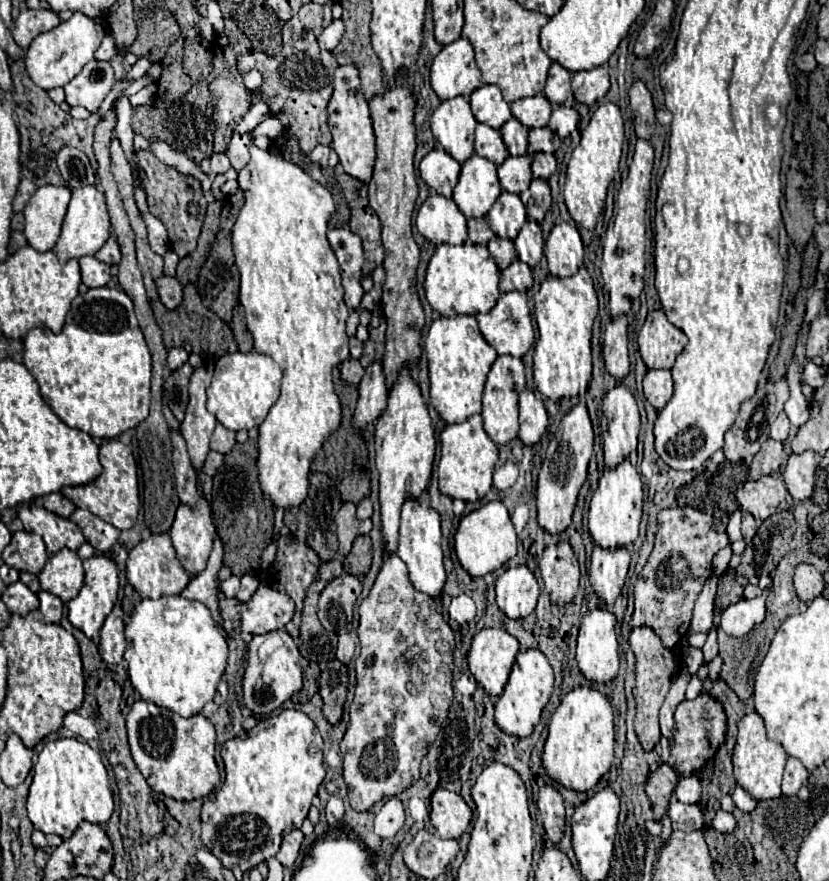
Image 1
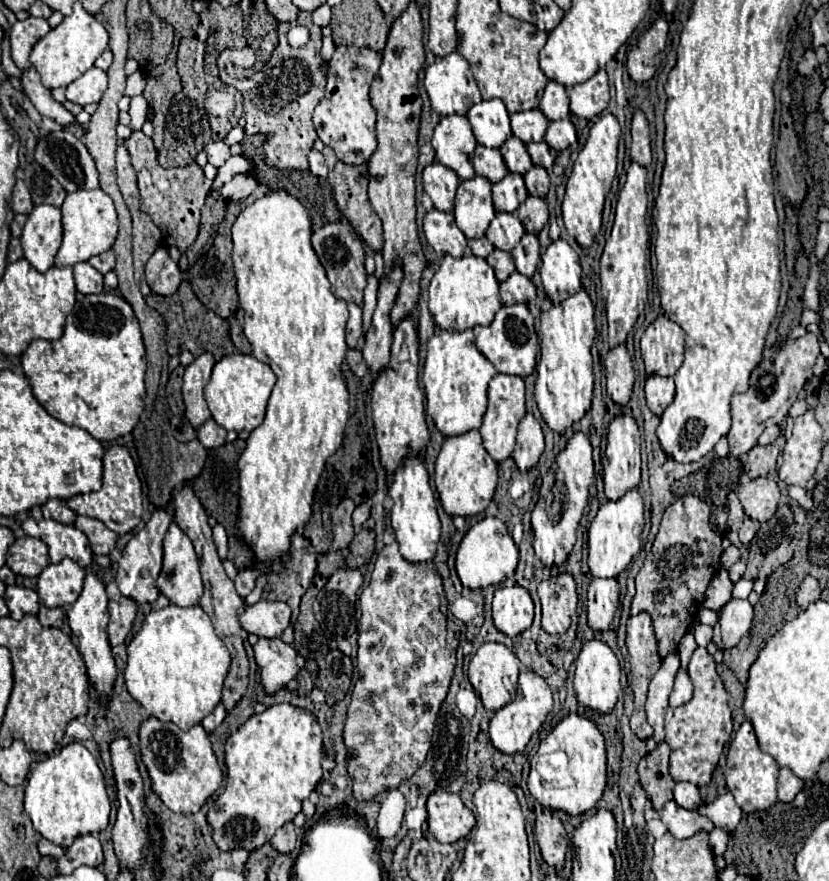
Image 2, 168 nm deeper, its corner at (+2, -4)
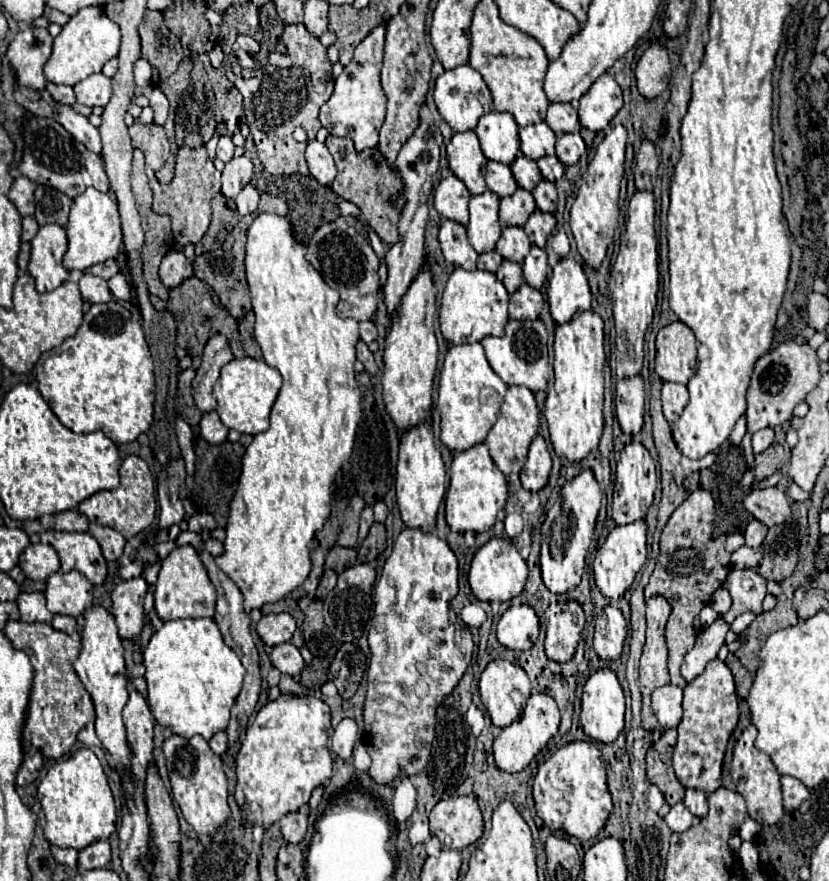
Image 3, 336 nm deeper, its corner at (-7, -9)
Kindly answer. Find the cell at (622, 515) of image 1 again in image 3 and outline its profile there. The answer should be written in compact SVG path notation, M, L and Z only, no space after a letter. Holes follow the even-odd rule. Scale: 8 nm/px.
M638 519L638 521L628 523L628 525L616 525L608 533L604 545L598 549L596 559L594 559L594 579L596 579L596 585L606 599L616 601L632 585L636 573L640 571L640 567L644 565L646 555L648 555L646 533L648 533L648 527L646 527L644 519Z

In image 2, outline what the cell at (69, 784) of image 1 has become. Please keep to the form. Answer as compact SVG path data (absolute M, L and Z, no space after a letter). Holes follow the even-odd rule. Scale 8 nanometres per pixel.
M73 742L59 754L39 762L25 788L25 810L29 812L33 826L41 836L63 848L69 848L77 836L105 830L111 804L103 774L91 752L83 744Z

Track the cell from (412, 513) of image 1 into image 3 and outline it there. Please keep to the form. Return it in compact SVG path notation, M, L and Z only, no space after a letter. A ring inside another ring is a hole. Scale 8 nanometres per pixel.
M418 425L406 431L400 439L400 457L396 467L396 501L400 509L400 517L404 527L422 527L422 531L430 531L436 527L438 507L444 501L446 493L446 471L440 451L434 447L430 425Z

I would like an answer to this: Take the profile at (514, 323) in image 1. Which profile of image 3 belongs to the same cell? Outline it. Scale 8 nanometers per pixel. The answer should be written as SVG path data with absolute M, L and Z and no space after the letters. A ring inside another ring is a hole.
M510 319L506 325L506 333L502 337L484 337L482 347L486 351L490 367L500 375L506 385L524 385L530 391L546 389L548 385L548 349L546 349L546 327L540 319L536 321L514 321Z

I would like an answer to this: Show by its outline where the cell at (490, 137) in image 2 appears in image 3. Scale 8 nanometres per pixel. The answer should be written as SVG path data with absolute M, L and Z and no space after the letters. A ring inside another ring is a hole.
M490 111L482 115L474 131L480 139L486 159L510 165L518 155L520 139L518 139L518 125L514 121L514 115Z

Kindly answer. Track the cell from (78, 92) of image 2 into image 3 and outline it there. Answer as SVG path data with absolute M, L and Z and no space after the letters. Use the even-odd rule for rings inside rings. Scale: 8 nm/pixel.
M96 73L96 75L90 75L84 81L76 83L74 91L76 91L78 103L88 105L88 107L96 107L96 105L106 107L106 103L110 101L110 95L112 95L112 83L106 75Z

